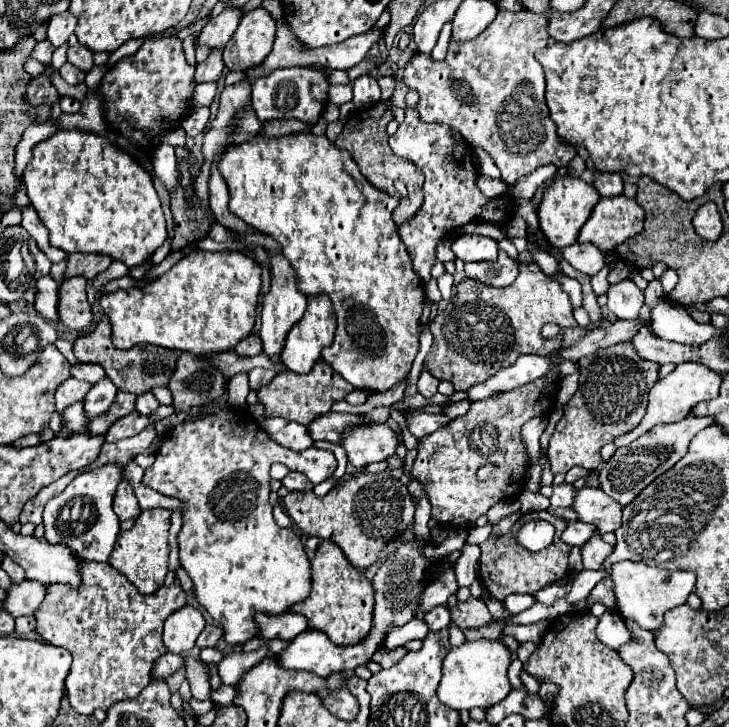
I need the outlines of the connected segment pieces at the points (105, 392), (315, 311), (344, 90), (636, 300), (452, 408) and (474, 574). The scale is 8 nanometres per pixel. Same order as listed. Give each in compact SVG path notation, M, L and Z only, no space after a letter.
M107 378L99 380L97 384L93 384L89 394L83 400L85 402L87 418L91 420L93 416L99 416L99 414L107 412L109 406L113 404L113 400L115 400L115 394L117 394L117 388Z
M307 296L307 310L303 314L303 318L289 330L285 346L281 350L281 360L285 364L287 370L297 372L297 374L305 374L311 370L311 366L321 358L321 350L325 346L329 346L329 342L333 342L335 336L335 314L333 314L333 304L329 300L329 296Z
M333 84L333 86L329 88L329 102L337 104L337 106L341 106L341 104L349 102L351 98L353 98L351 84L347 84L347 86L337 86L337 84Z
M623 280L619 284L613 284L607 292L607 308L619 318L619 320L629 320L629 318L637 318L639 310L641 310L641 302L643 292L631 282L631 280Z
M468 400L454 402L447 405L443 412L445 415L451 418L451 420L454 420L455 418L466 414L468 412L469 406L470 403L468 403Z
M465 543L462 554L455 564L455 575L459 587L470 587L478 579L478 563L480 558L480 548L478 545Z

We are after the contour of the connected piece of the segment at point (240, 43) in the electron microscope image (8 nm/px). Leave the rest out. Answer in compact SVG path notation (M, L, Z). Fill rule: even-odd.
M267 10L245 12L239 28L223 50L223 62L229 70L249 70L259 66L271 52L275 40L275 20Z

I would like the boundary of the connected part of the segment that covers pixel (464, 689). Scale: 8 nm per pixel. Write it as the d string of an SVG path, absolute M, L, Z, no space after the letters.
M465 640L461 646L447 652L443 660L443 678L437 696L445 706L453 710L471 710L475 706L491 708L511 692L511 684L507 678L509 664L511 652L501 640Z

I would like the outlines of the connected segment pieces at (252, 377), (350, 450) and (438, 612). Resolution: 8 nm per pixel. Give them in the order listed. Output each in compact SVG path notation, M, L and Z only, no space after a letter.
M253 368L251 372L249 372L249 382L251 382L251 388L253 390L259 390L259 386L263 384L267 384L267 382L271 382L273 378L275 378L275 370L269 370L269 368Z
M387 424L361 426L361 430L347 430L343 448L355 468L381 462L395 454L399 446L397 434Z
M435 606L433 610L425 612L423 620L427 622L429 630L433 630L433 632L435 632L435 630L443 630L443 628L447 628L447 626L449 626L449 620L451 620L451 616L449 616L449 610L447 610L447 606Z

